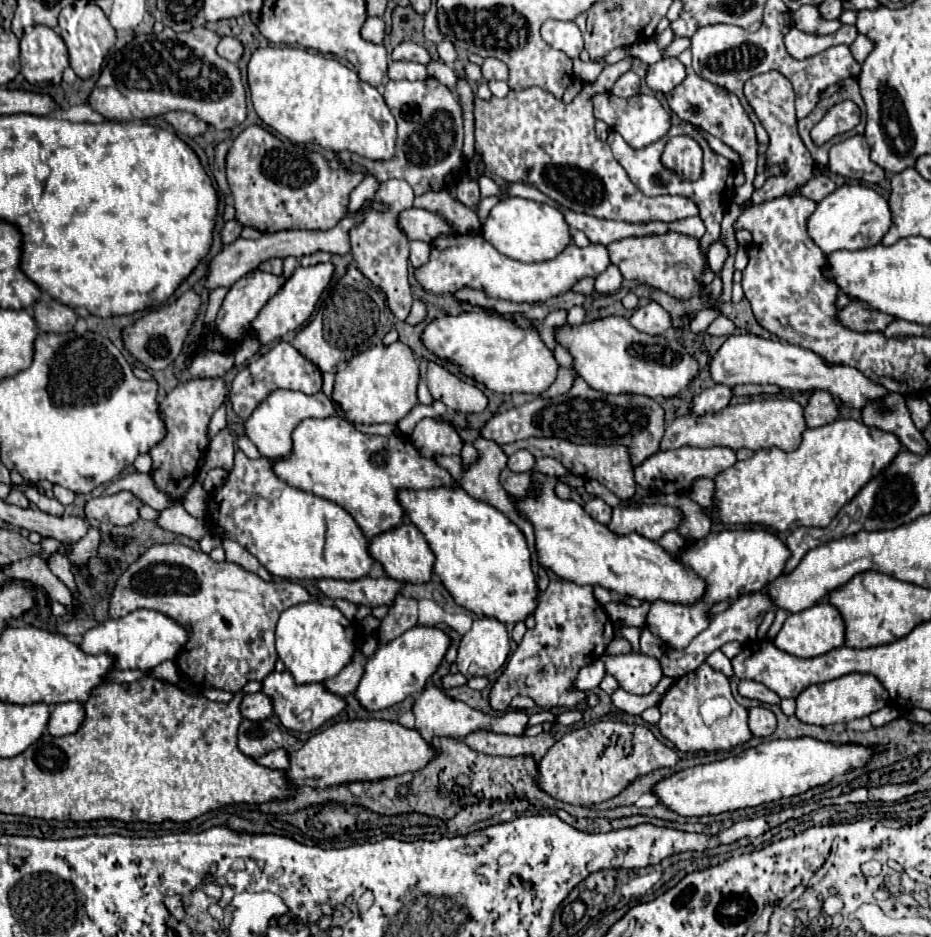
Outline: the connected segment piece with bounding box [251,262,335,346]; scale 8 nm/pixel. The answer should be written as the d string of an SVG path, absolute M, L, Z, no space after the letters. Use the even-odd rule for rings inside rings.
M331 262L315 264L309 268L297 268L297 272L283 284L283 288L269 300L269 304L265 304L265 308L259 312L259 316L251 324L251 330L255 330L259 334L261 346L285 336L287 332L303 326L309 320L311 312L315 310L315 306L319 302L319 296L331 282L333 272L335 272L335 266Z

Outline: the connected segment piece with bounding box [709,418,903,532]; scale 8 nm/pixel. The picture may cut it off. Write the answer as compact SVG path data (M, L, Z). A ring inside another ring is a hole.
M837 418L831 424L819 426L819 428L807 428L803 432L803 440L797 450L785 452L781 448L765 448L755 452L753 458L745 462L737 462L733 468L727 468L721 472L721 476L715 478L715 506L717 510L711 512L711 520L715 522L729 522L729 524L761 524L769 526L777 532L797 530L799 526L819 526L825 528L831 524L831 520L837 516L837 512L851 502L859 490L879 476L901 452L903 444L901 440L885 430L879 430L875 426L867 426L861 420L851 418Z

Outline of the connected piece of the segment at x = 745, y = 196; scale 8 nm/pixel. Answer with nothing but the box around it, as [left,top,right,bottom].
[667,72,757,204]

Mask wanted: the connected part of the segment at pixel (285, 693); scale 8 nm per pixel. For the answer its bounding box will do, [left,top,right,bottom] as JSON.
[263,670,347,732]

